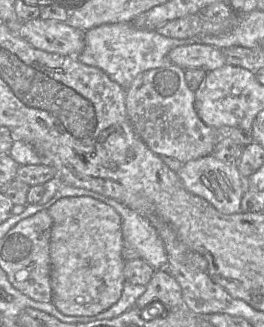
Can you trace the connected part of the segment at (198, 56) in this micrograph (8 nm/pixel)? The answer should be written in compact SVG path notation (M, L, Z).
M189 44L175 47L169 52L172 64L182 69L199 68L207 72L226 64L221 49L208 44Z

